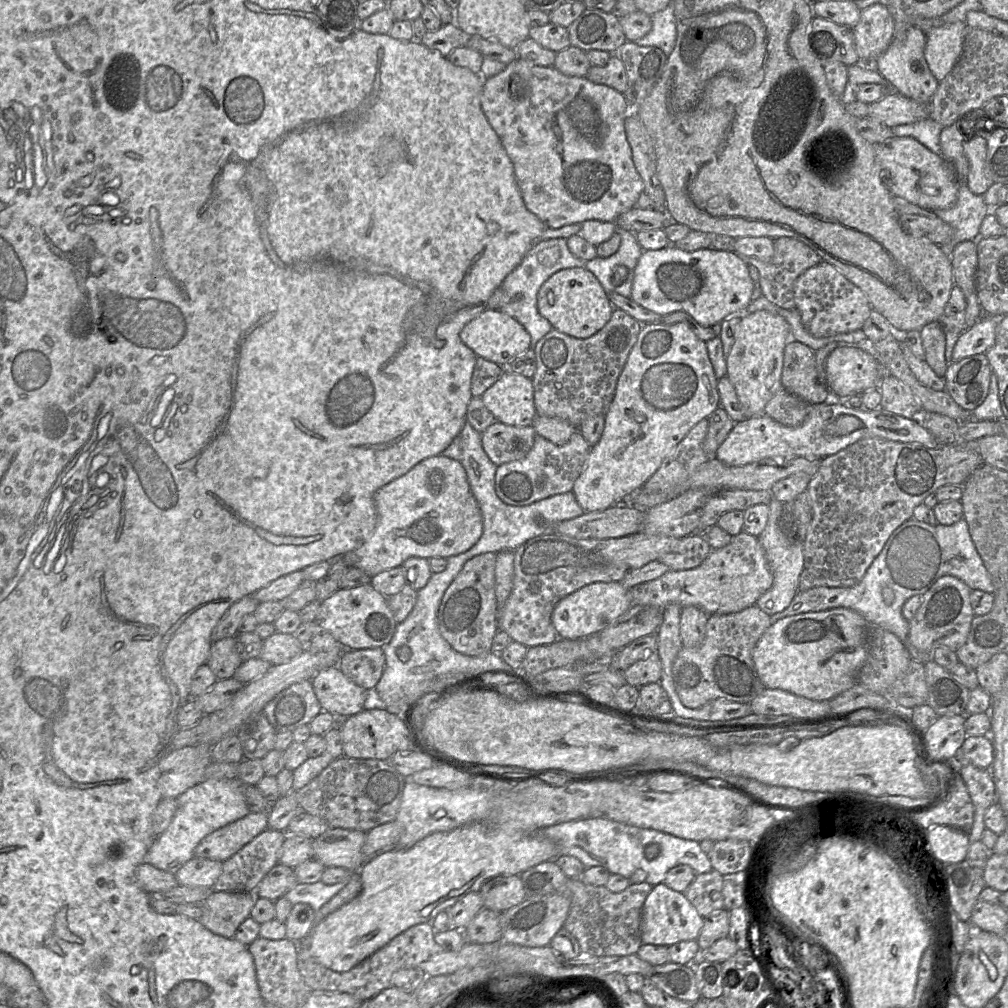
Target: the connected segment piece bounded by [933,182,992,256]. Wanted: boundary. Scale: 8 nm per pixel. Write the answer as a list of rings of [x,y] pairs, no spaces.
[[[959,182],[956,203],[950,208],[933,211],[953,229],[952,239],[939,245],[946,255],[952,256],[954,247],[959,242],[977,241],[981,222],[992,208],[984,202],[982,195],[974,194],[965,182]]]

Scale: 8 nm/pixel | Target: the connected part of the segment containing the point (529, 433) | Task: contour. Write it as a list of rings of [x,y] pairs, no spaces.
[[[495,422],[481,434],[481,441],[490,460],[499,466],[525,458],[533,447],[535,437],[532,425],[517,427]]]

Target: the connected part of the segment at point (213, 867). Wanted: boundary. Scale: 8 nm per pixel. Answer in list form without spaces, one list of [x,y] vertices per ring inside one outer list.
[[[194,857],[186,862],[176,878],[179,885],[190,887],[213,887],[222,872],[223,862]]]

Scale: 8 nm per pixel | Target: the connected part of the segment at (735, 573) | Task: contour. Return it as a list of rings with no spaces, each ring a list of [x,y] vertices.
[[[742,531],[732,537],[727,546],[712,550],[699,567],[668,571],[655,580],[634,586],[629,591],[631,606],[655,606],[662,609],[670,604],[677,604],[681,608],[695,606],[711,616],[733,614],[755,605],[772,584],[773,575],[758,537]]]

